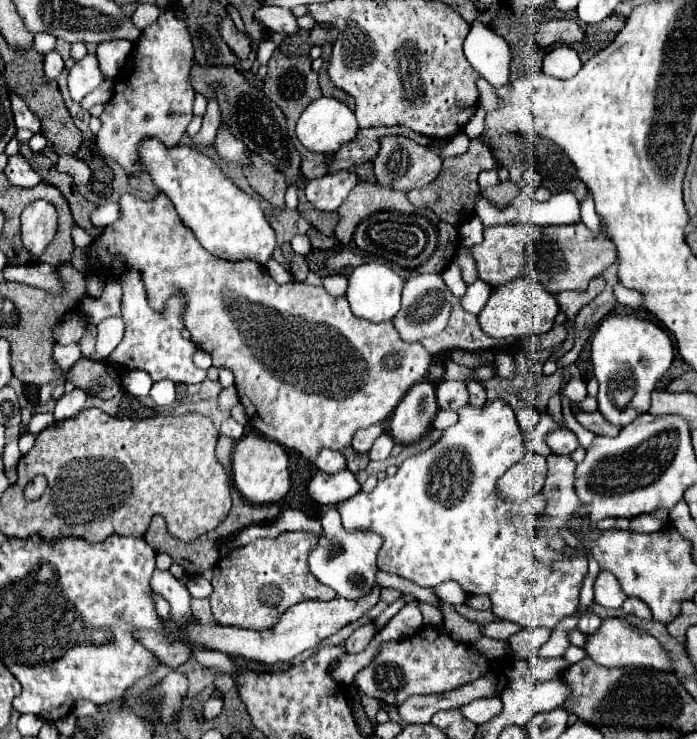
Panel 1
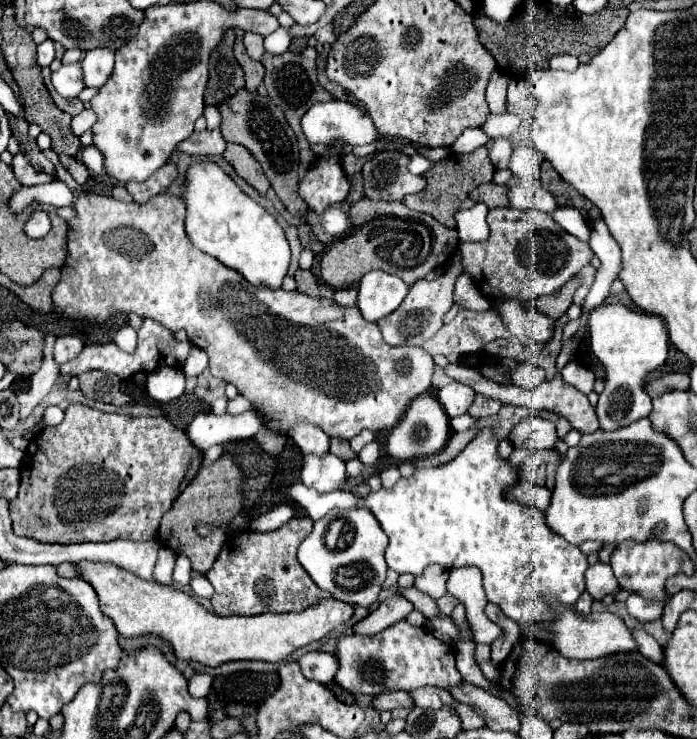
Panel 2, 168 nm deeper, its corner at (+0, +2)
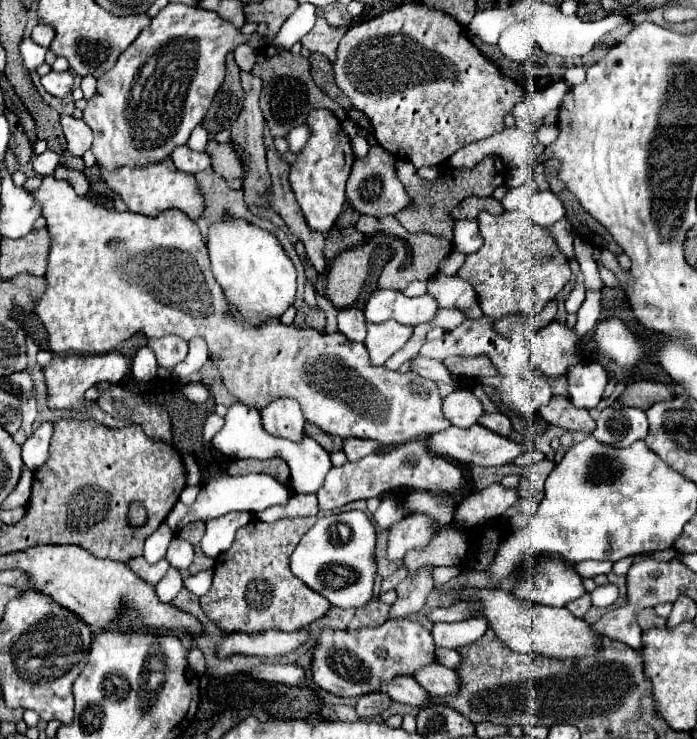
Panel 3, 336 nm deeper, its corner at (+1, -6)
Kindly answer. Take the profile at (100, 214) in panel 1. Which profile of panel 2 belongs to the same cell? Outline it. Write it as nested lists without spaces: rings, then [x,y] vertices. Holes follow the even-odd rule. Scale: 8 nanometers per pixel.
[[[51,180],[41,186],[23,186],[13,192],[11,212],[21,214],[31,204],[51,204],[51,206],[67,206],[71,204],[73,194],[61,180]]]

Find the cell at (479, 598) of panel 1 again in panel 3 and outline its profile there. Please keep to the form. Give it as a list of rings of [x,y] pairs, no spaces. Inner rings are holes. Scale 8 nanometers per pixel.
[[[376,692],[376,694],[366,694],[362,698],[358,698],[358,704],[356,704],[356,712],[360,718],[380,718],[382,712],[386,712],[392,704],[392,698],[384,692]]]

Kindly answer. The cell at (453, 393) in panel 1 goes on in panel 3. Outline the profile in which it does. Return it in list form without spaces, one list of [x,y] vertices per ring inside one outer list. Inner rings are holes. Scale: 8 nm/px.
[[[454,390],[444,398],[442,412],[450,424],[468,428],[478,422],[478,416],[482,416],[482,404],[472,390]]]

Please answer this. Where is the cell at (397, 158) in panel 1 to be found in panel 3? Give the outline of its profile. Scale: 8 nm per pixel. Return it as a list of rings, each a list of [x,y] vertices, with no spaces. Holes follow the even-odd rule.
[[[378,144],[370,148],[366,158],[354,162],[348,178],[348,186],[346,186],[346,198],[358,214],[370,214],[370,216],[396,214],[410,204],[410,196],[396,174],[396,158]]]

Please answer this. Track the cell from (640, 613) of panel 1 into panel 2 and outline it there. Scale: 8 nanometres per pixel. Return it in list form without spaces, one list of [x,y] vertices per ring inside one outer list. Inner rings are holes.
[[[631,594],[627,598],[627,610],[631,616],[635,616],[639,622],[651,622],[651,620],[657,620],[661,618],[663,614],[663,602],[659,600],[649,600],[649,598],[643,598],[639,594]]]

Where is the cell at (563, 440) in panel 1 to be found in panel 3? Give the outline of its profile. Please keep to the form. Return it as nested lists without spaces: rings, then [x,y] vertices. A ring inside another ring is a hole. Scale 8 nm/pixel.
[[[474,424],[470,428],[458,428],[458,426],[450,426],[444,432],[438,432],[434,436],[428,438],[428,446],[434,454],[440,454],[444,458],[452,458],[464,464],[480,464],[480,466],[498,466],[498,464],[510,464],[514,462],[518,456],[522,456],[524,452],[528,452],[528,444],[520,444],[514,442],[512,438],[500,436],[480,424]]]

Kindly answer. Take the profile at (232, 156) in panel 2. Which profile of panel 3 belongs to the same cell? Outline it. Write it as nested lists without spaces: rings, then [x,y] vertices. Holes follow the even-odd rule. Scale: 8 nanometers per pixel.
[[[210,138],[206,152],[212,156],[212,168],[228,182],[230,188],[242,190],[244,188],[244,166],[236,156],[232,144],[218,144]]]

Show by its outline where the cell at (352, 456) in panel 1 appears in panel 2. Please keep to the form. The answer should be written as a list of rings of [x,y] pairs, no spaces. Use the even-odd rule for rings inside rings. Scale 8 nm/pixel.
[[[331,438],[331,454],[341,456],[343,460],[349,460],[349,458],[355,458],[355,456],[357,456],[355,452],[351,452],[349,442],[345,442],[345,440],[335,440],[335,438]]]

